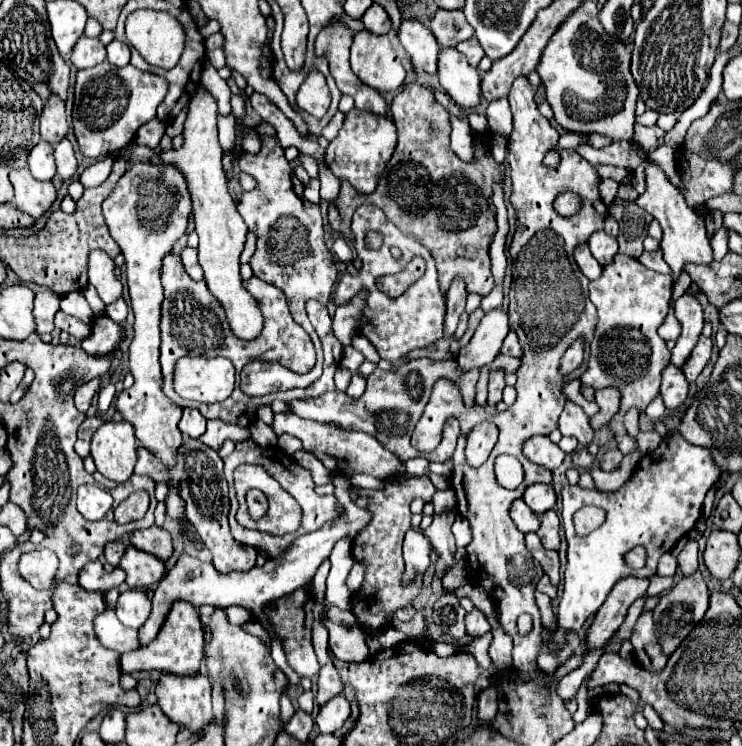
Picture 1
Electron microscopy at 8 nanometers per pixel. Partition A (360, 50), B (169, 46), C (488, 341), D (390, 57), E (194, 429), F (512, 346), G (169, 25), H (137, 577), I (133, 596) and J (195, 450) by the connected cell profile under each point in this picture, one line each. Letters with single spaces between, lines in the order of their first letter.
A D
B G
C
E
F
H
I
J

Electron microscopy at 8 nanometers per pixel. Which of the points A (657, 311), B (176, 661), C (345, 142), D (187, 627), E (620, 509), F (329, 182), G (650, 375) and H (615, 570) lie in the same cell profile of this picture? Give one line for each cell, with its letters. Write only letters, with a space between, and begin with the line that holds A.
A G
B D
C
E H
F

